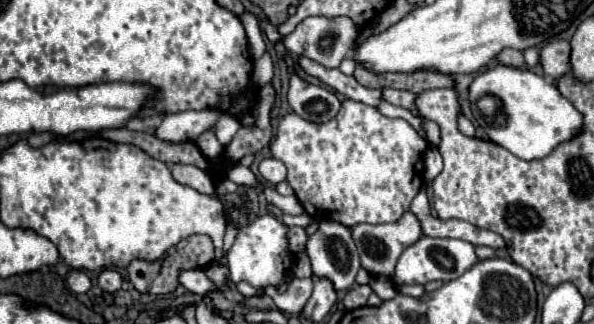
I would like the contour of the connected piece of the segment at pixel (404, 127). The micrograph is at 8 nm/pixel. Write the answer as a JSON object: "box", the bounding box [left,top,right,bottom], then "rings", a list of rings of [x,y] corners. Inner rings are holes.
{"box":[269,100,427,226],"rings":[[[343,100],[339,114],[327,124],[307,122],[295,112],[283,116],[269,148],[271,156],[287,166],[287,182],[295,190],[295,196],[307,214],[315,220],[335,220],[345,226],[355,226],[361,222],[393,222],[409,210],[409,204],[417,196],[423,182],[423,154],[427,146],[427,140],[421,138],[407,120],[387,118],[373,106]]]}

